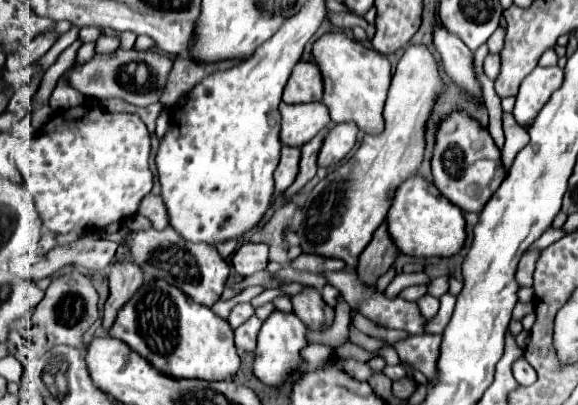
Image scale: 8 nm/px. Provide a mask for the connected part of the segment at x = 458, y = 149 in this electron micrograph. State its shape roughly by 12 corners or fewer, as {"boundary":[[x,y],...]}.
{"boundary":[[469,112],[437,124],[433,184],[481,212],[505,178],[501,152]]}

